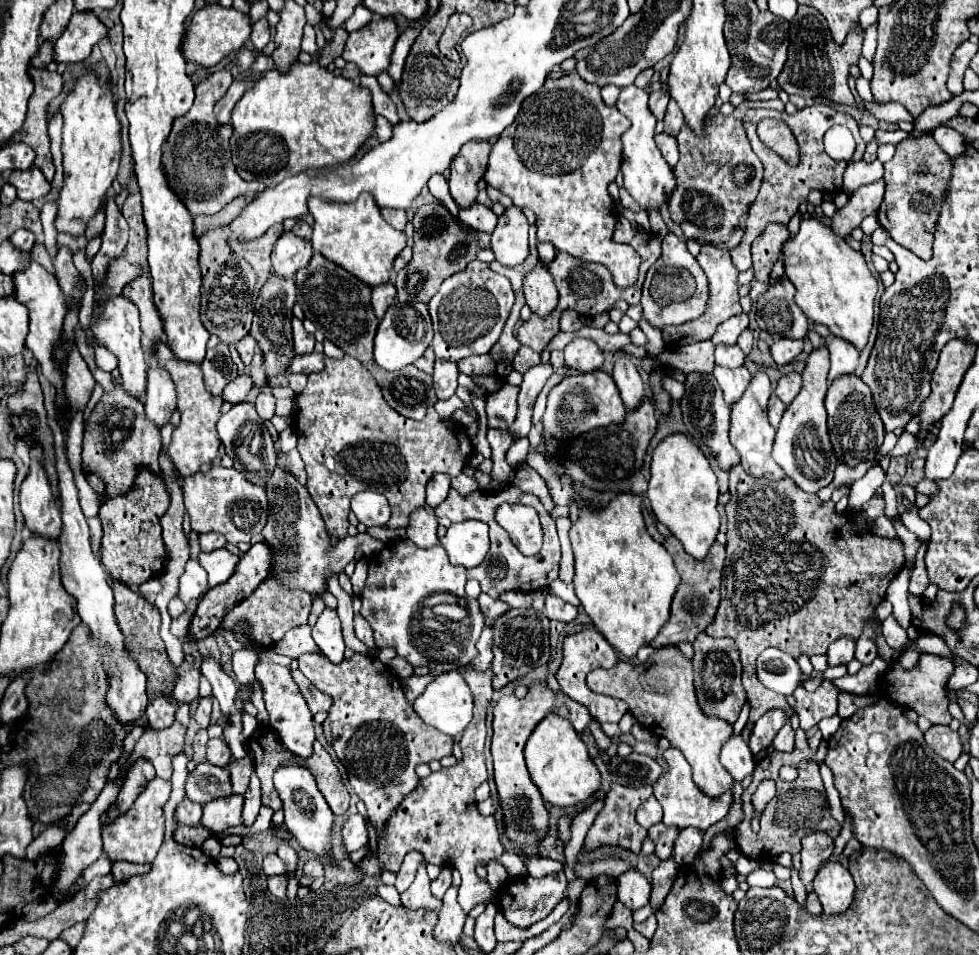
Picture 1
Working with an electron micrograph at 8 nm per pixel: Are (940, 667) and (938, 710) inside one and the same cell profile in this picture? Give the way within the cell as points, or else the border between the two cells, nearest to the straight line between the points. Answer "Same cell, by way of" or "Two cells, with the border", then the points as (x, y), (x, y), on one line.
Same cell, by way of (936, 689)

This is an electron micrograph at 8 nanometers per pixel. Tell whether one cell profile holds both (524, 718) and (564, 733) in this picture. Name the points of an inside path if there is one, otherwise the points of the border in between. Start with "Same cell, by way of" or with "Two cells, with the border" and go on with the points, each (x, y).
Two cells, with the border (524, 748), (534, 728), (537, 728), (538, 724), (549, 715), (558, 715), (565, 718), (565, 721), (570, 722), (574, 730), (580, 733)

